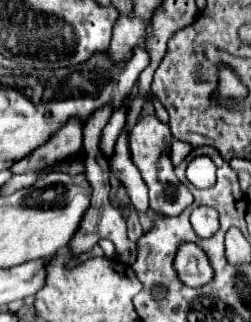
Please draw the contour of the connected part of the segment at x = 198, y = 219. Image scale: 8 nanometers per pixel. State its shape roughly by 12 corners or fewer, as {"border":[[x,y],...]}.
{"border":[[197,207],[191,223],[199,237],[211,237],[219,215],[211,207]]}

